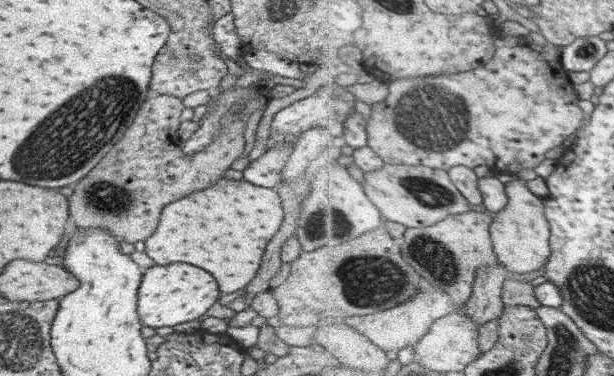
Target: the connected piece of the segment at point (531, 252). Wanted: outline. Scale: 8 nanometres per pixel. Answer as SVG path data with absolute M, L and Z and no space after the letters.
M514 179L505 184L509 202L501 212L494 214L491 238L495 252L503 266L516 274L528 274L542 270L551 258L551 225L545 216L544 197L528 190L526 180Z

